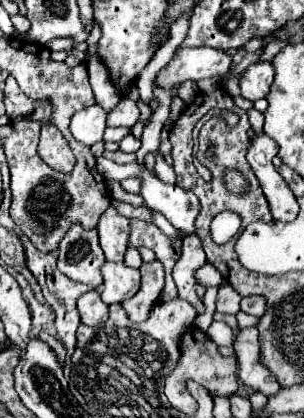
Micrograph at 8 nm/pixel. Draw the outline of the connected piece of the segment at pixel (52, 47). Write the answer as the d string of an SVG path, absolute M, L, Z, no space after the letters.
M56 38L49 41L46 44L46 47L50 51L70 51L72 49L77 49L79 51L86 52L88 49L86 42L82 42L82 44L74 44L73 40L70 40L70 38Z

